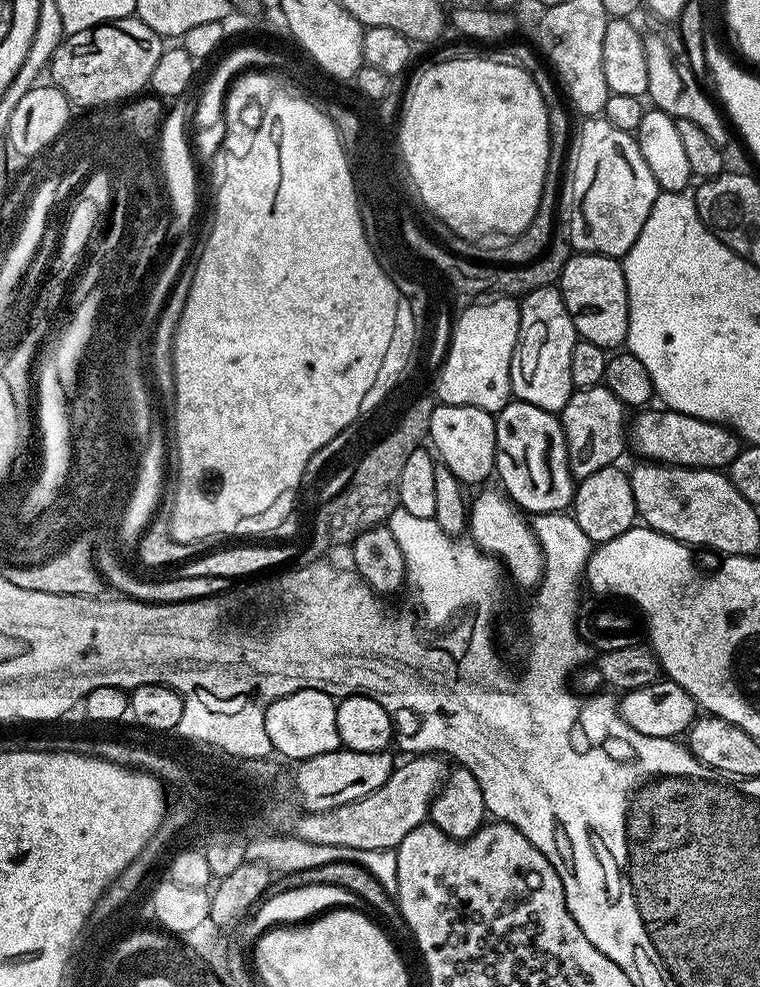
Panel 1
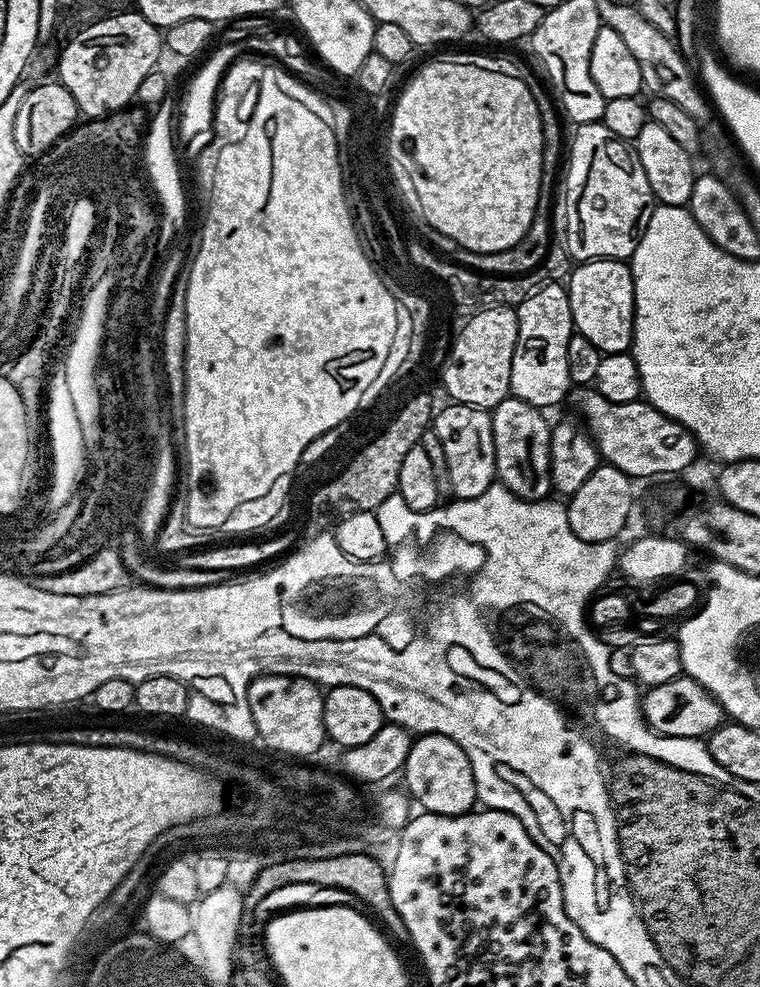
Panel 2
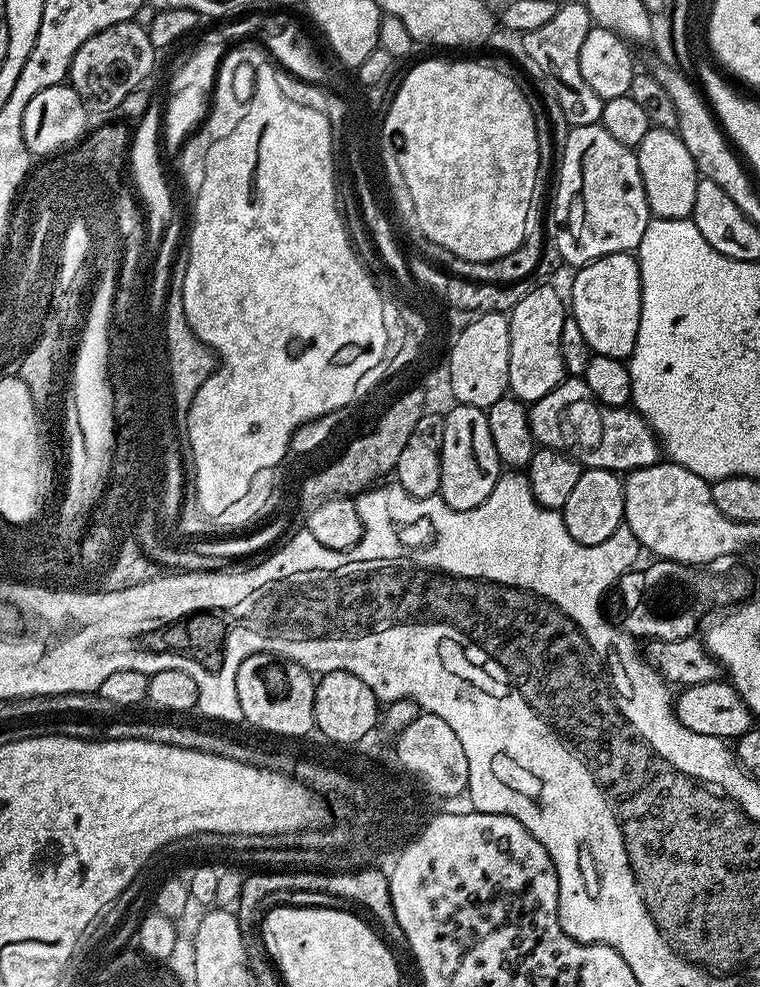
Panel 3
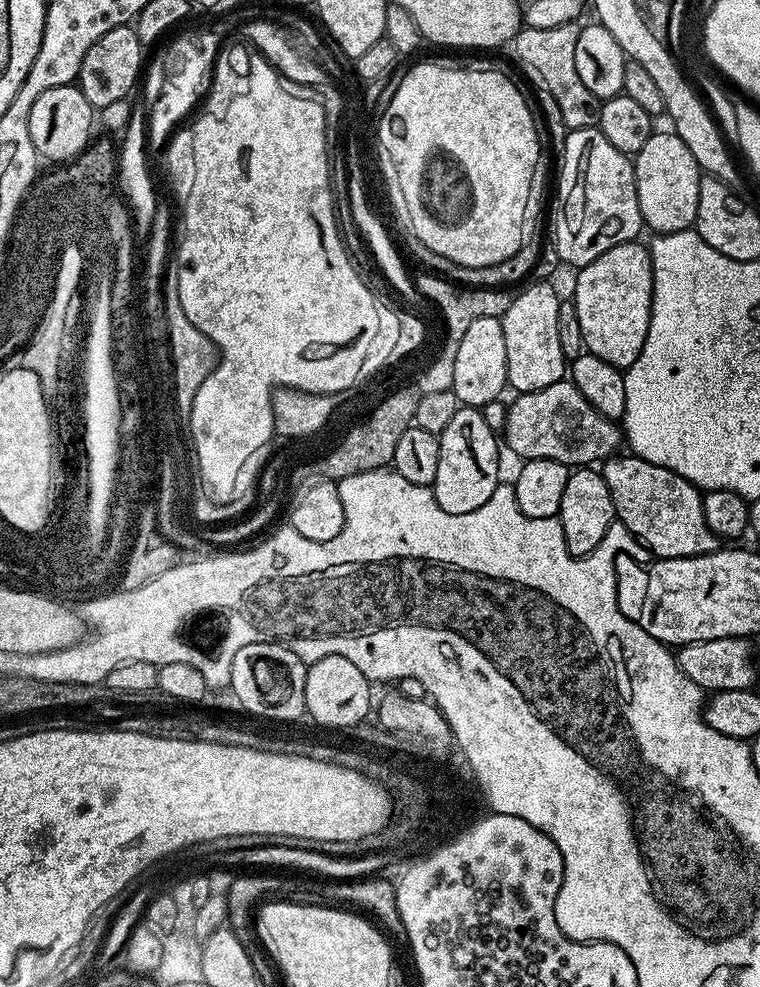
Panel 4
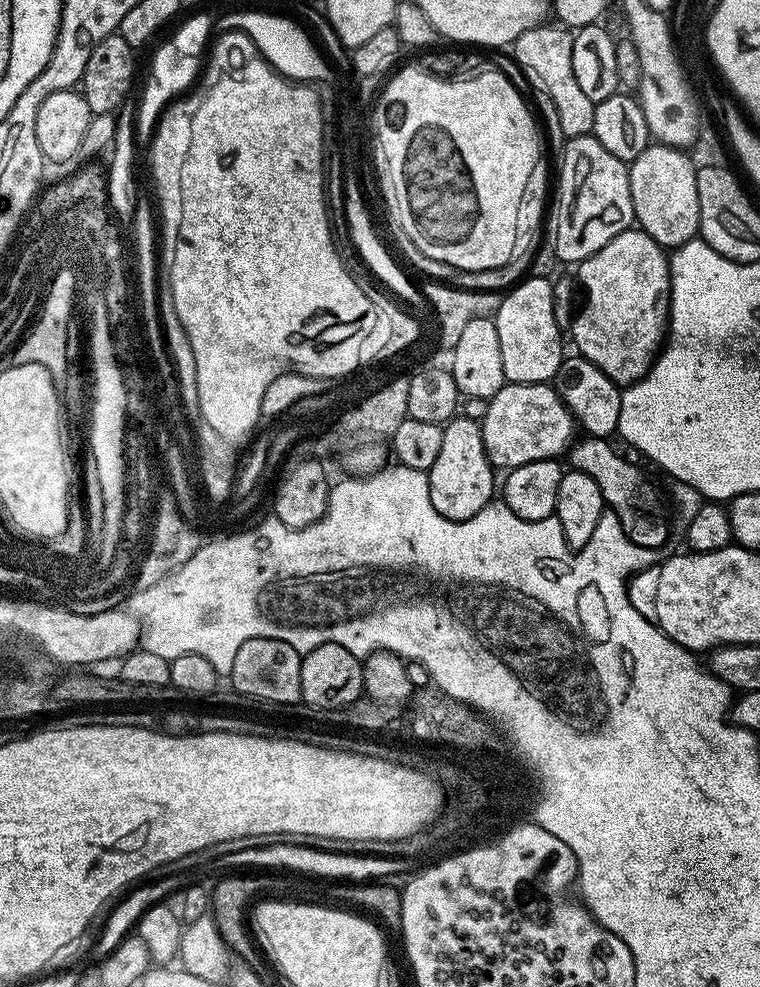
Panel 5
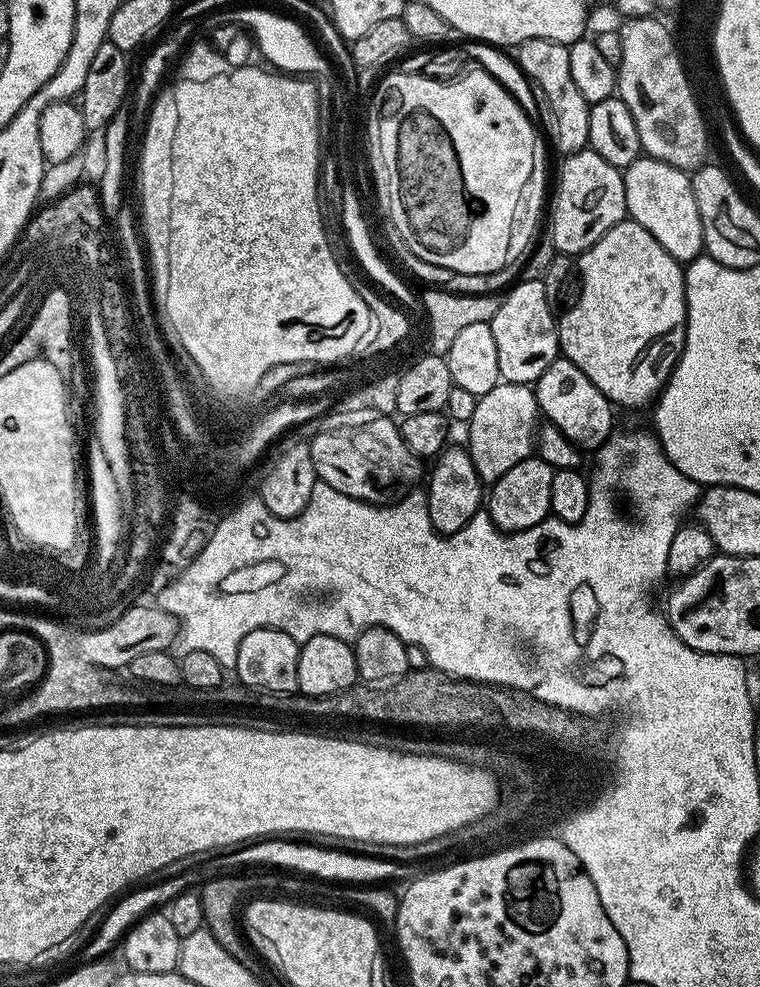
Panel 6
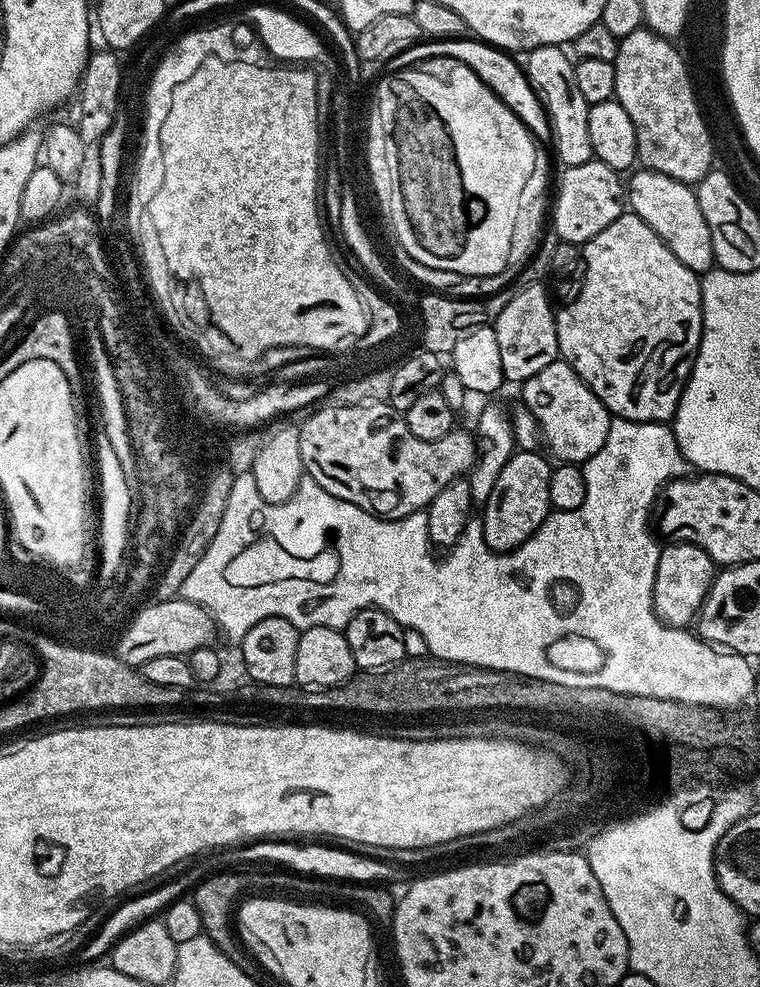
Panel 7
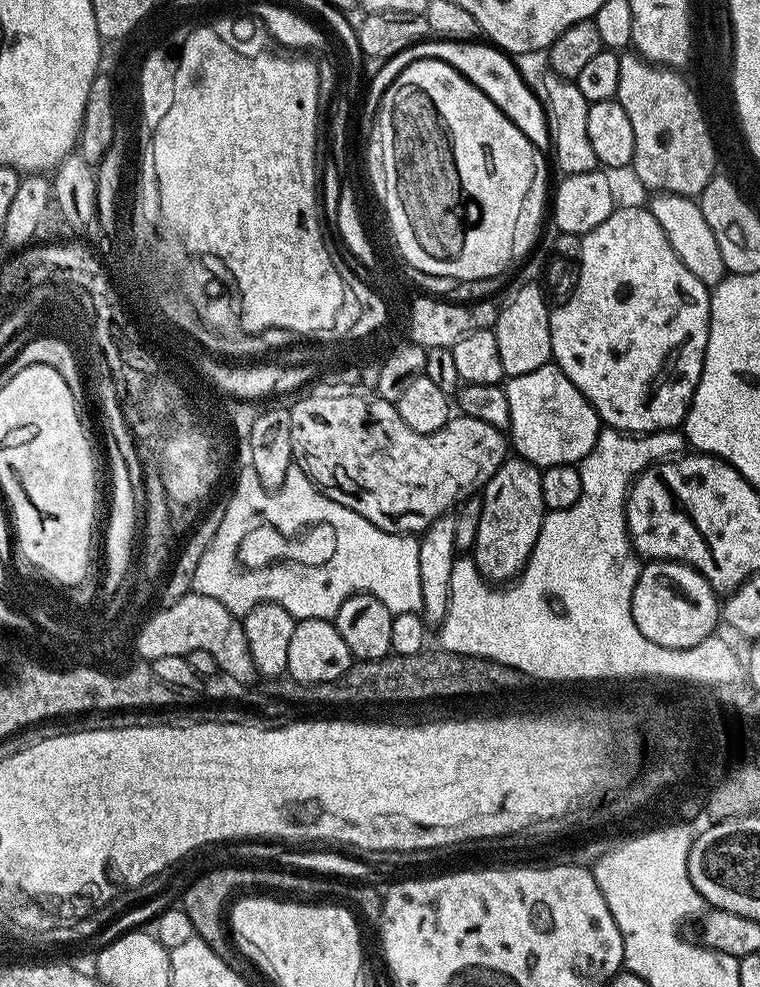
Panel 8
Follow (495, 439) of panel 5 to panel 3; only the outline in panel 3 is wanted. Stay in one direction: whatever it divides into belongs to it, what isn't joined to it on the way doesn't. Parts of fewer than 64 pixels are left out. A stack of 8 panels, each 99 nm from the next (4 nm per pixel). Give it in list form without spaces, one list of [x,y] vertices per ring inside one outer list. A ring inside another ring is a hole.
[[[565,378],[558,387],[550,390],[546,398],[531,401],[527,409],[529,429],[532,438],[541,448],[552,448],[555,452],[566,452],[577,464],[584,468],[605,468],[617,474],[627,474],[642,466],[650,466],[661,459],[662,449],[652,429],[648,427],[643,416],[631,407],[611,408],[599,404],[586,382],[582,378]]]

